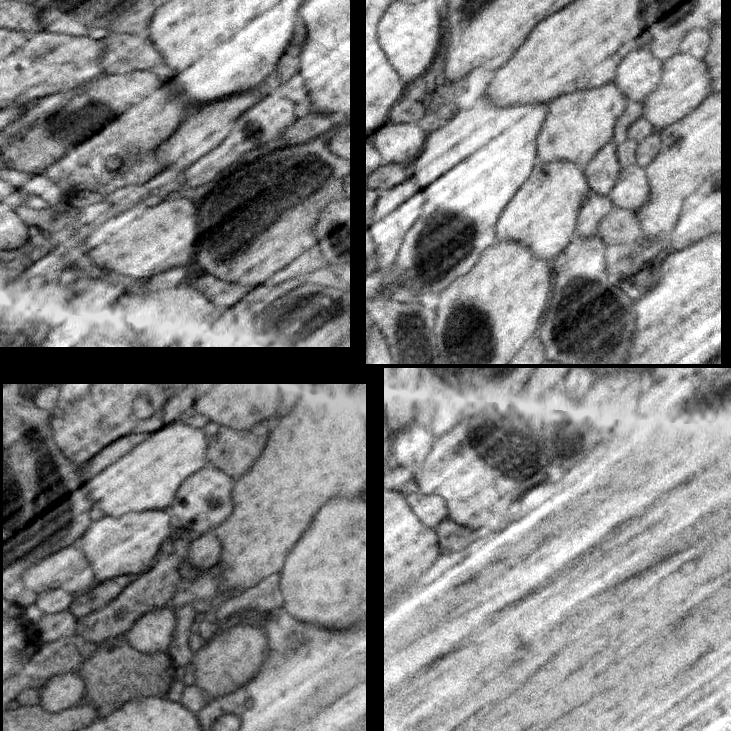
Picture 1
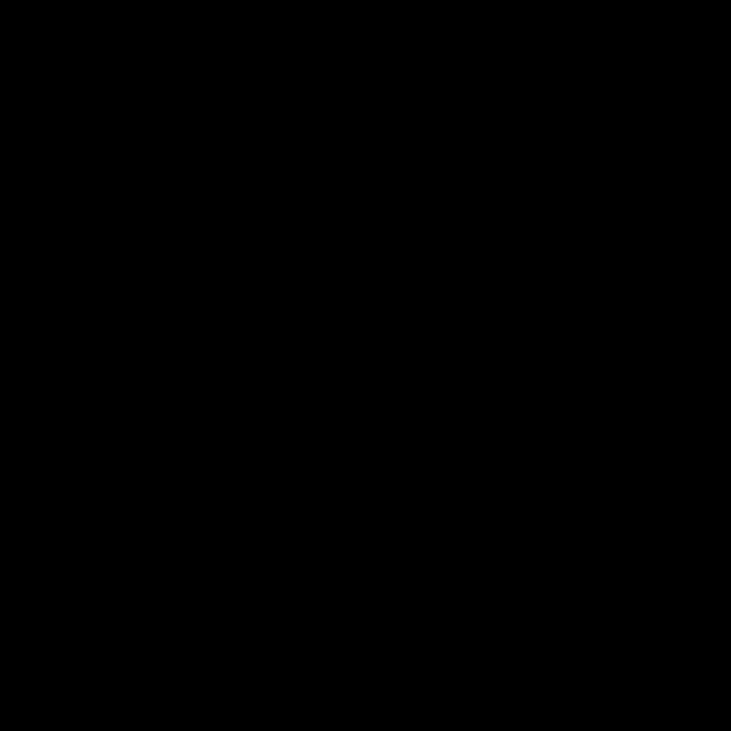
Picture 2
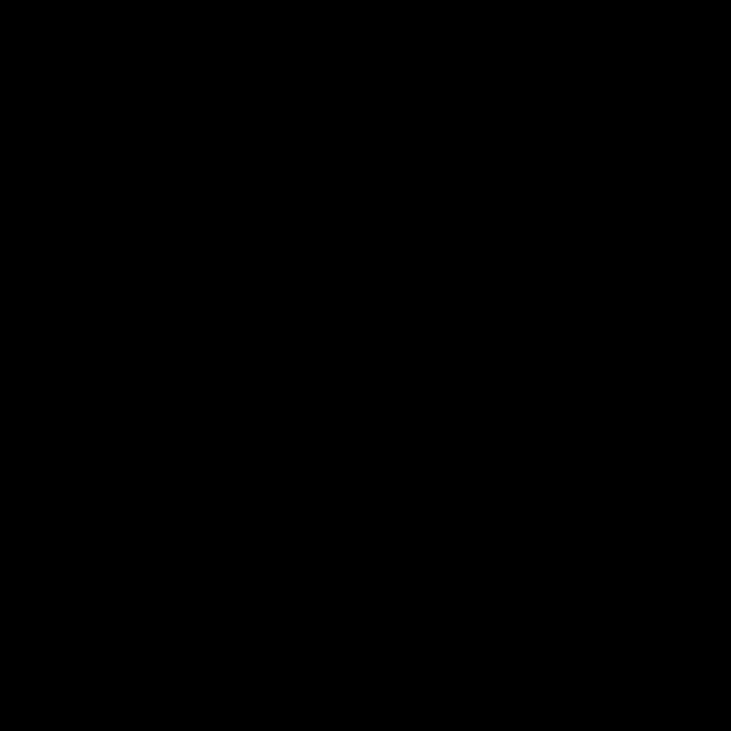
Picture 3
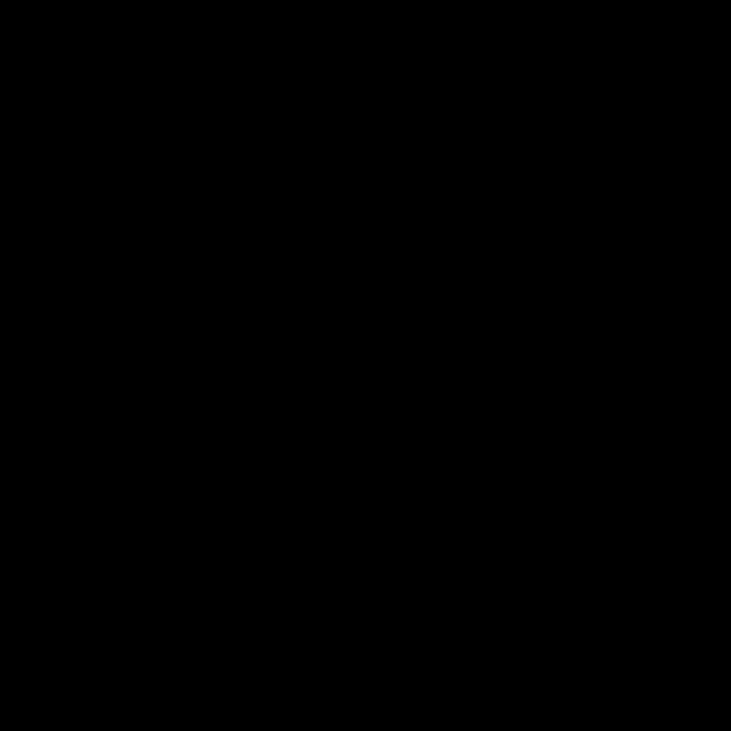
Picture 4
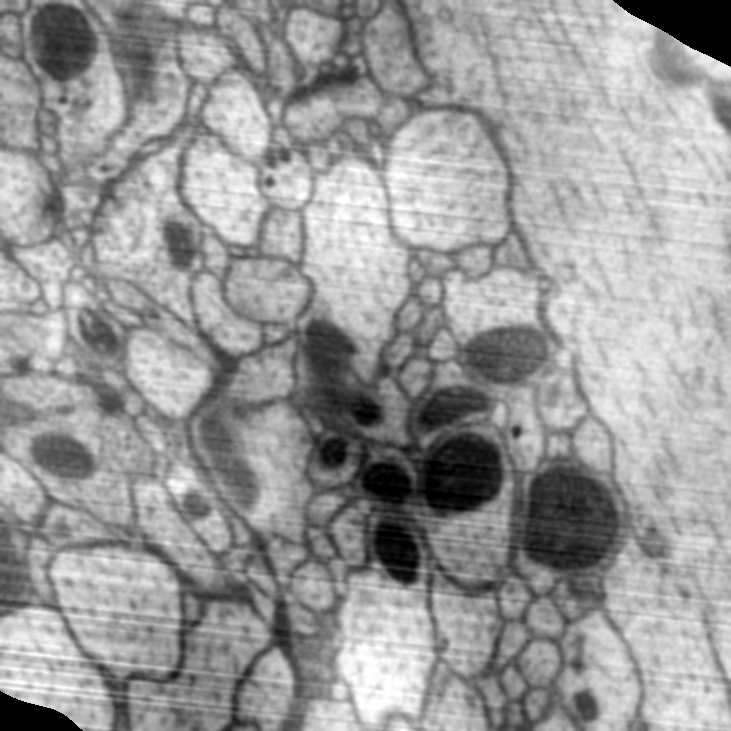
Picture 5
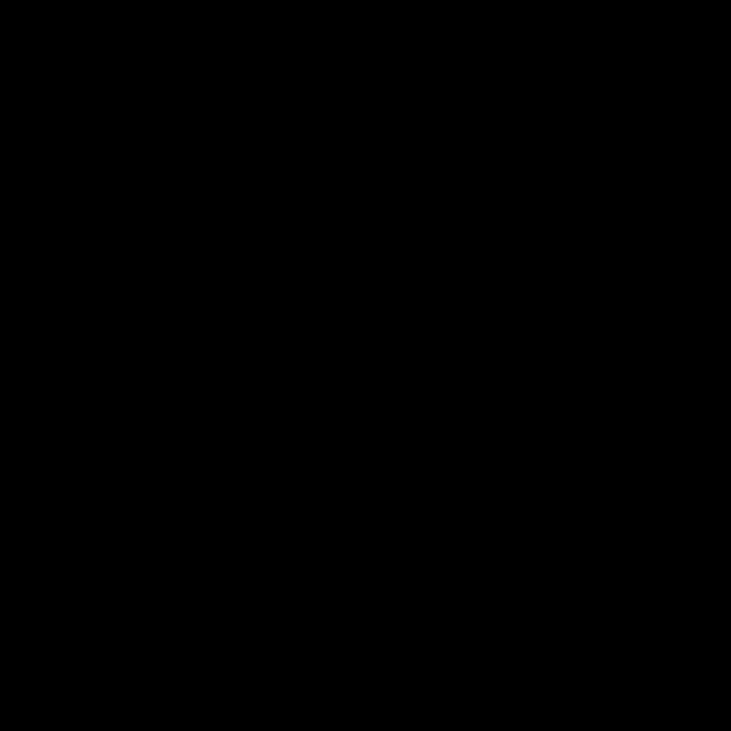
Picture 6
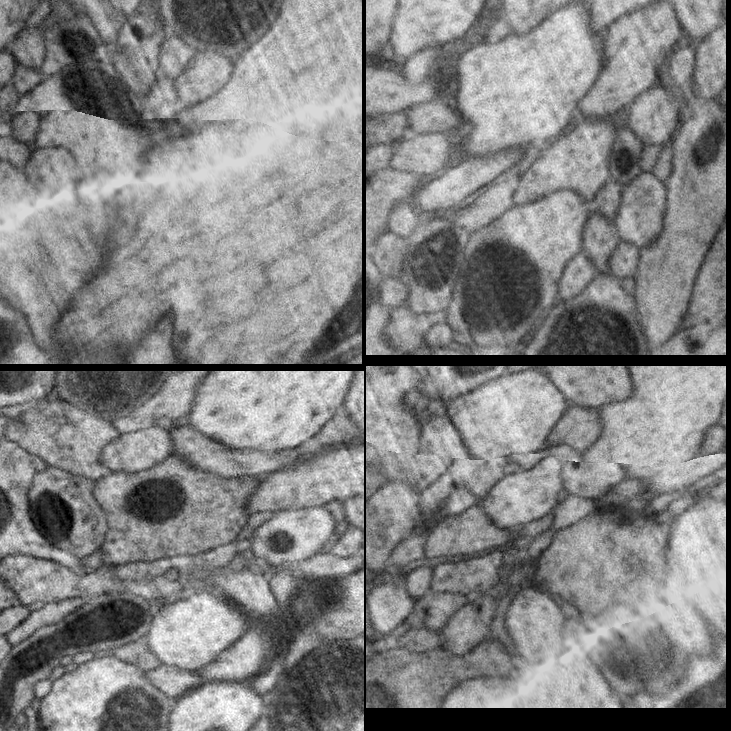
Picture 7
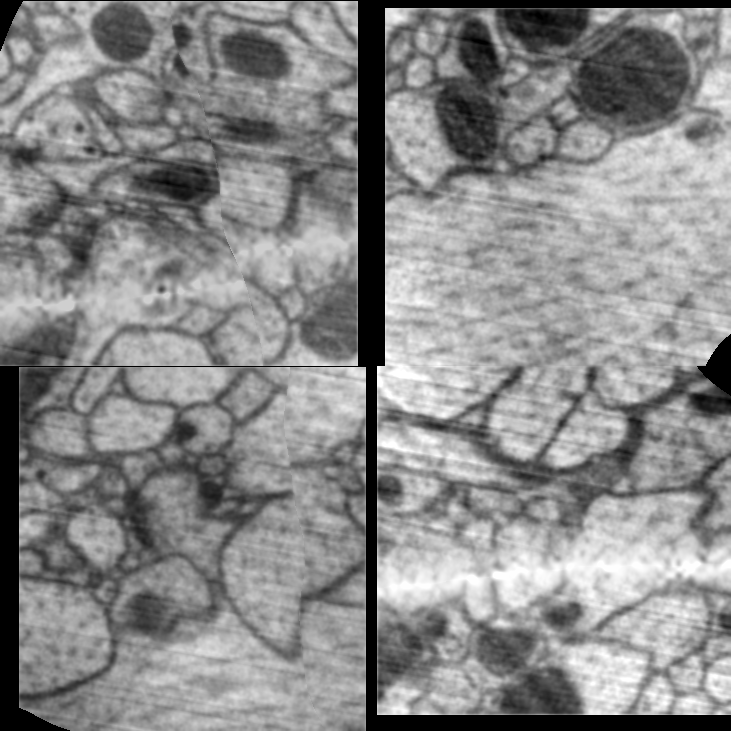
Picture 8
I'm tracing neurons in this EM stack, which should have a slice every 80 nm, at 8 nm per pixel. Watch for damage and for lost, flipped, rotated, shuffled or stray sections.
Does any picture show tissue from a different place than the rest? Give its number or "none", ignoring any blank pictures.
none

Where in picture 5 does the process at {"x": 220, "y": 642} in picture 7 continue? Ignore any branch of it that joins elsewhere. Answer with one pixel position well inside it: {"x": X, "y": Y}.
{"x": 167, "y": 376}

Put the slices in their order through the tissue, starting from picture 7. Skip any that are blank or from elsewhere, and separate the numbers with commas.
7, 8, 5, 1

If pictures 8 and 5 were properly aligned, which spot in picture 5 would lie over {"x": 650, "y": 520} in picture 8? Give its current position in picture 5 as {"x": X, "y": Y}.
{"x": 381, "y": 703}

